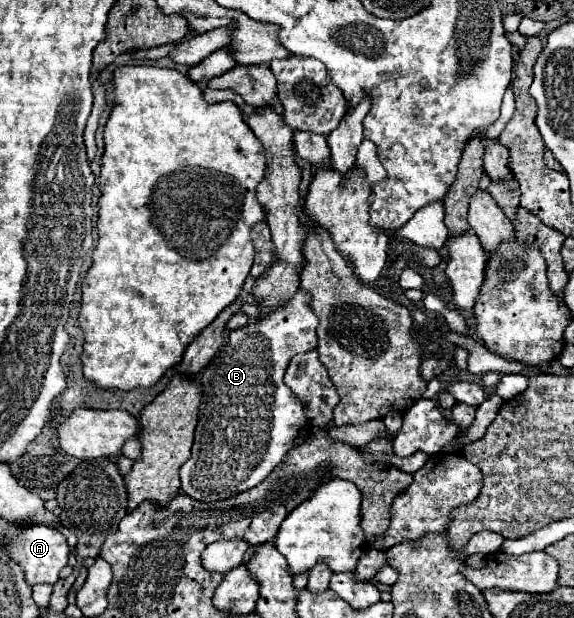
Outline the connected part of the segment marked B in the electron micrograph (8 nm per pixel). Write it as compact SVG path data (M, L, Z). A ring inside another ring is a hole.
M299 289L299 291L293 295L293 299L289 299L289 301L285 303L285 307L279 307L279 309L269 311L267 317L263 317L263 319L255 319L255 325L251 325L251 321L249 321L245 327L231 331L227 345L223 345L223 347L219 349L219 353L211 359L211 363L201 371L199 381L201 381L201 397L203 397L203 401L201 401L201 405L199 405L199 421L197 421L197 429L195 429L193 453L191 453L189 461L181 467L181 493L189 495L191 499L197 499L197 501L223 501L223 499L229 499L229 497L233 497L233 495L239 495L239 493L243 493L243 491L255 487L257 483L261 483L261 481L283 461L283 457L289 453L289 449L301 445L301 443L305 441L305 437L310 436L311 424L307 415L305 415L305 411L303 411L303 403L301 403L301 401L287 389L287 385L283 383L283 375L285 375L285 369L287 369L291 357L297 355L297 353L305 353L305 351L311 351L311 349L317 347L317 333L315 333L315 329L317 329L317 315L315 315L313 309L309 307L309 301L311 301L311 295L309 295L307 291Z

